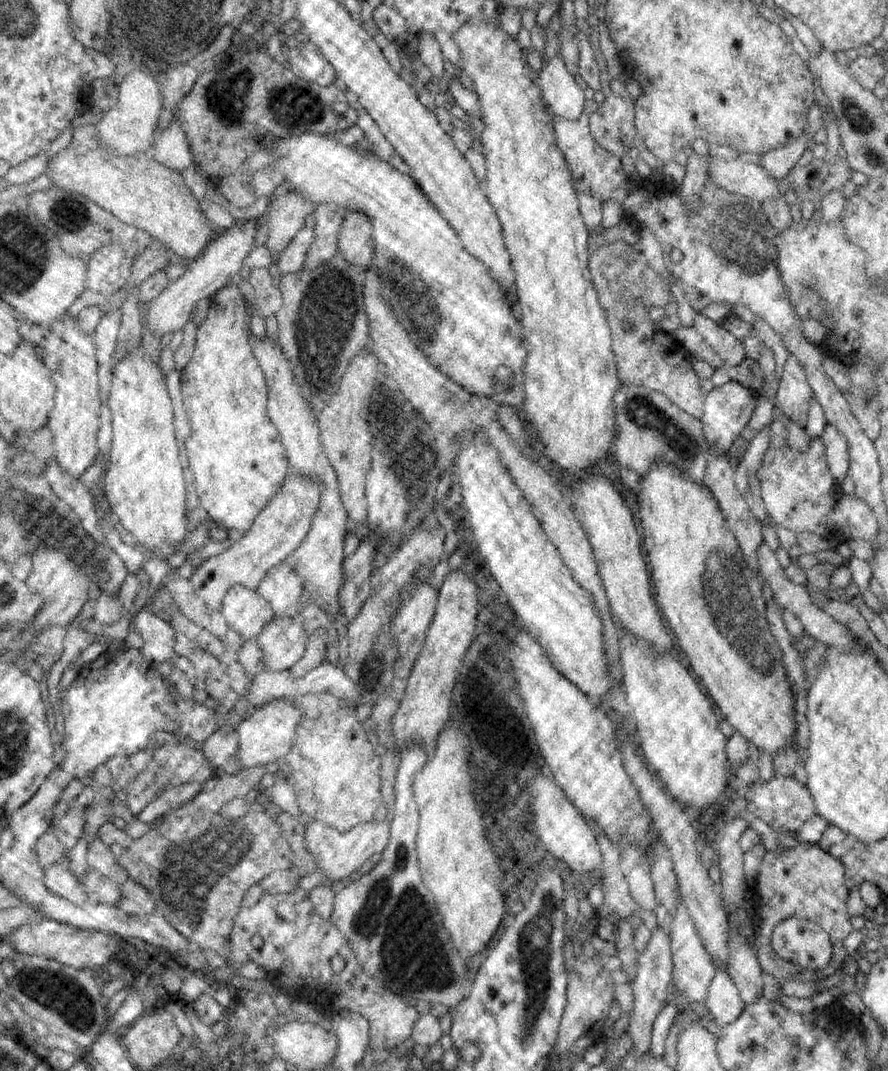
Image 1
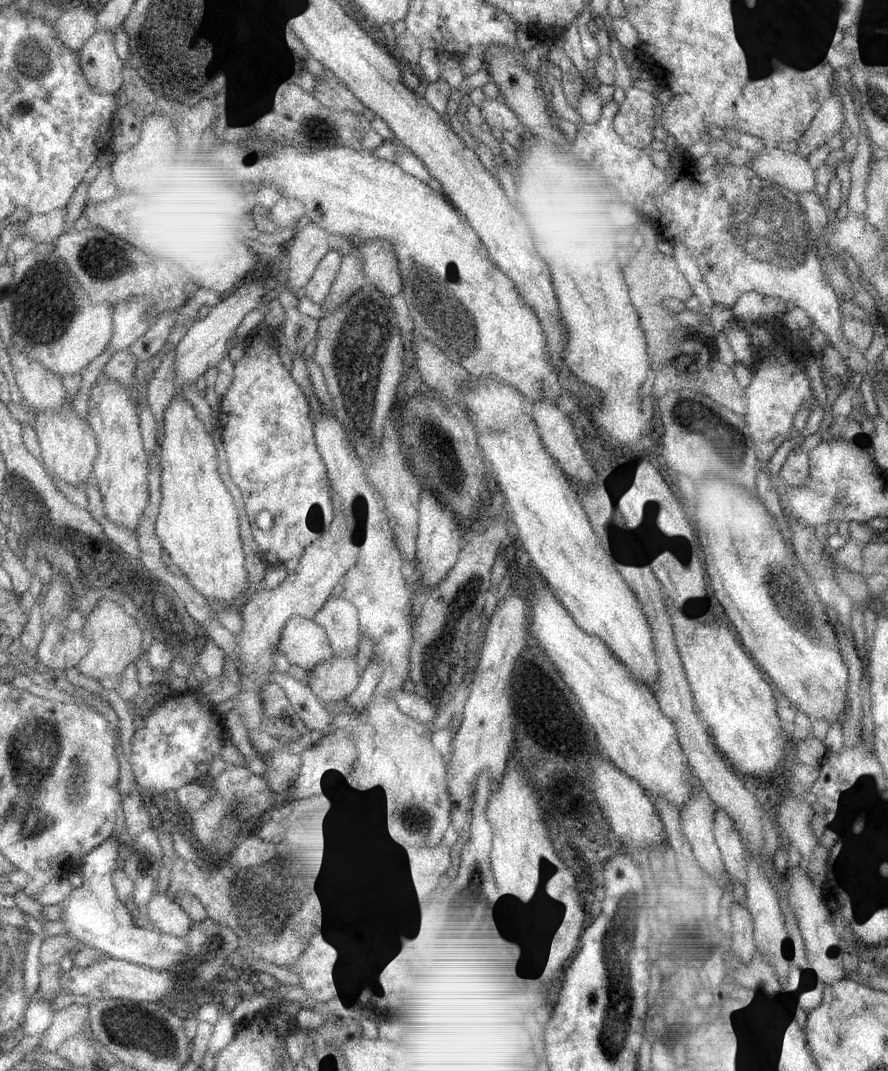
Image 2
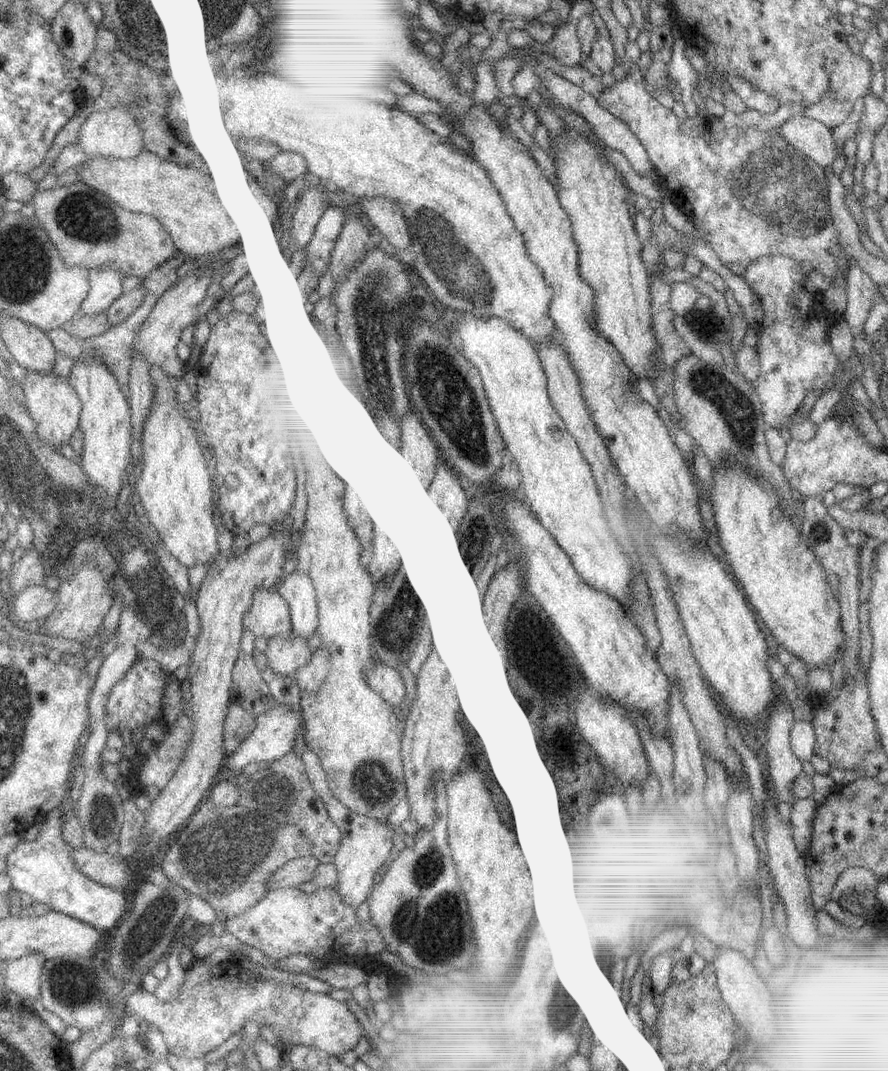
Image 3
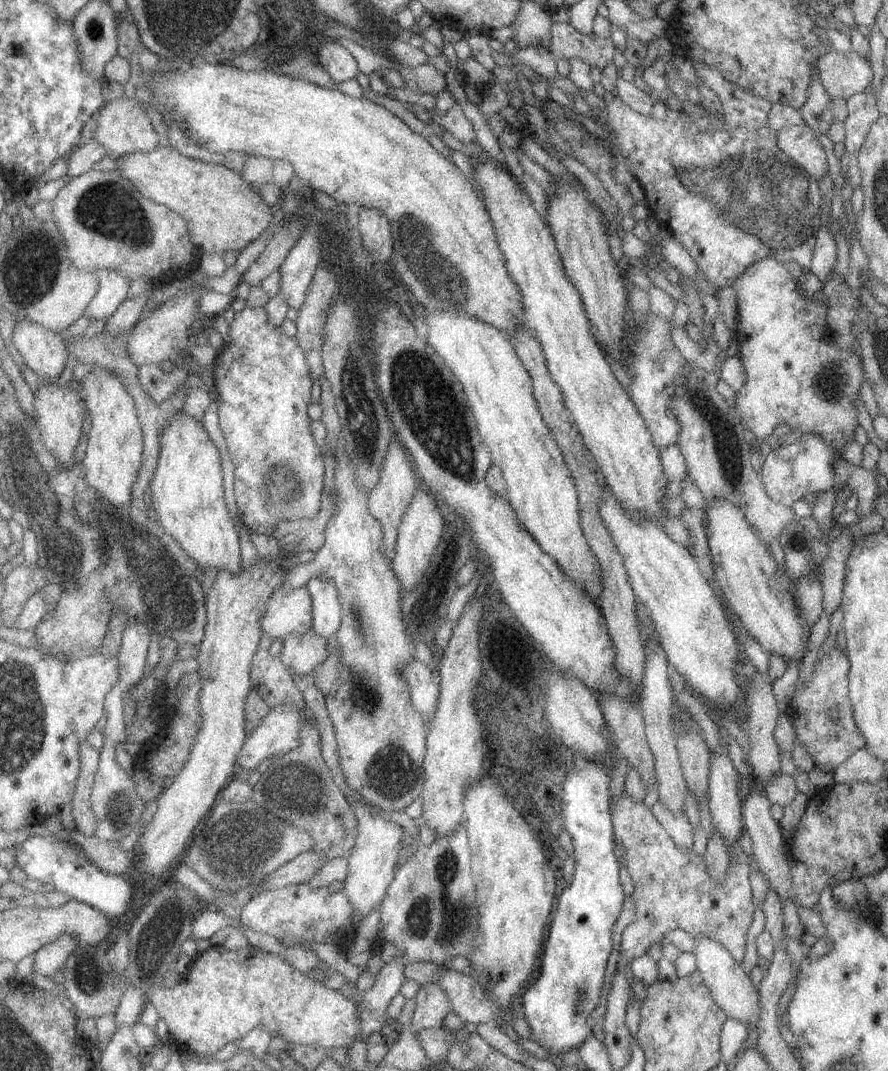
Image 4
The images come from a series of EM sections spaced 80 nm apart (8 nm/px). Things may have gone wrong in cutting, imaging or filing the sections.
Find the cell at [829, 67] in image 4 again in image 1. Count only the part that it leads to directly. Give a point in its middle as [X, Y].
[779, 162]

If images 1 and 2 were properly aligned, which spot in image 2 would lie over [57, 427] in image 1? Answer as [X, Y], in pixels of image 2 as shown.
[102, 467]

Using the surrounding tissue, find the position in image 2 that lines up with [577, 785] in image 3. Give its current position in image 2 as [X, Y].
[581, 830]

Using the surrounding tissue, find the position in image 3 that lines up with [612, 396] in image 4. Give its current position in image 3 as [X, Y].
[628, 389]

